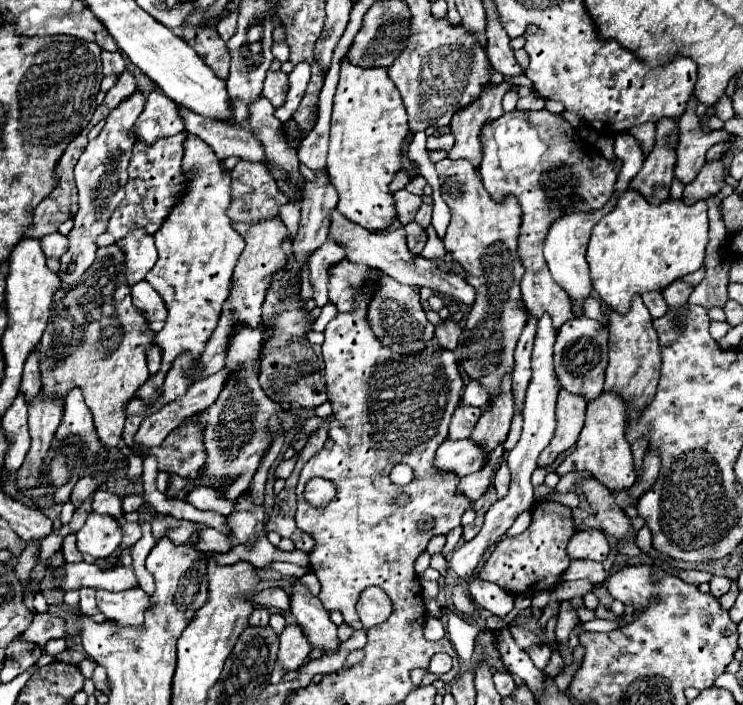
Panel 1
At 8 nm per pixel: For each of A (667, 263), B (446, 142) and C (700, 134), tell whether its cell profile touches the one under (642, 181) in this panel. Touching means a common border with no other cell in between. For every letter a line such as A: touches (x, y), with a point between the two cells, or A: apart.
A: touches (646, 199)
B: apart
C: touches (675, 161)

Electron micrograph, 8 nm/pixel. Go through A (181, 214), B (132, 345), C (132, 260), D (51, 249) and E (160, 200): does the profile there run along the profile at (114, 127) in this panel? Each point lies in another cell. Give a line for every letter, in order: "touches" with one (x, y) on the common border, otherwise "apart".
A: apart
B: touches (84, 273)
C: apart
D: touches (67, 248)
E: touches (123, 196)

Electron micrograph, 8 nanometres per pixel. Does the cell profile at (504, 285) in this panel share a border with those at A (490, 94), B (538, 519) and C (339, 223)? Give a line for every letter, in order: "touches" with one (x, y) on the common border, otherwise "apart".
A: touches (464, 159)
B: apart
C: touches (473, 289)

